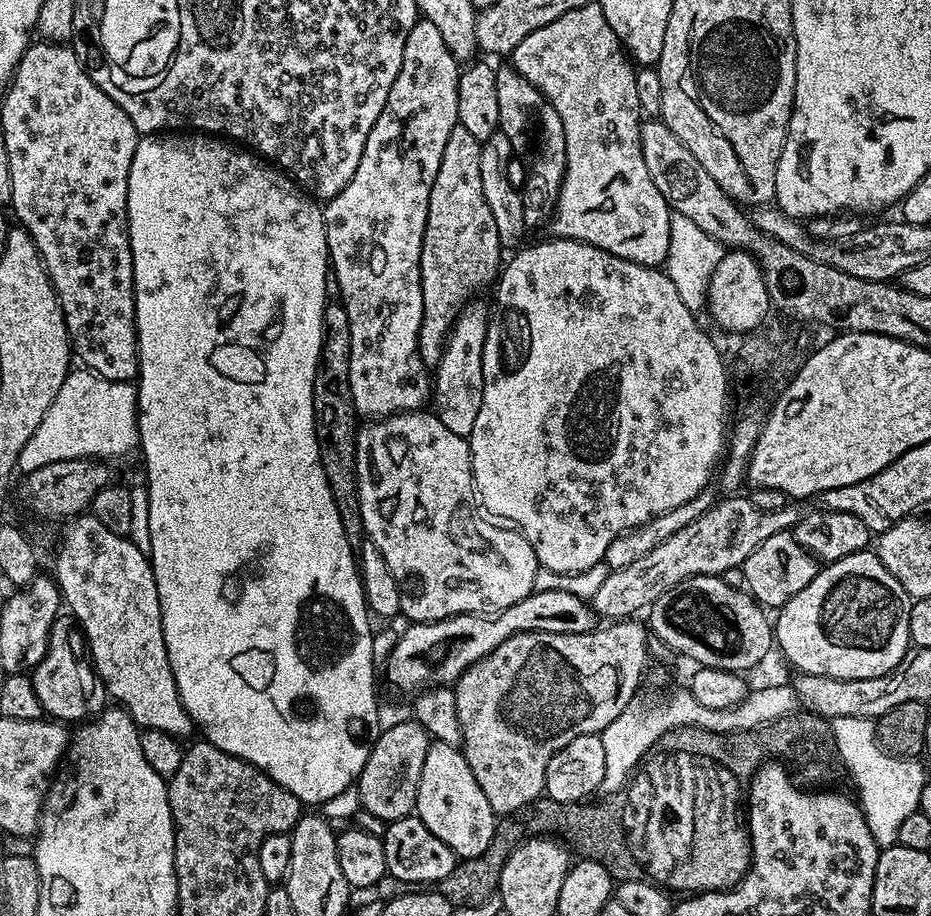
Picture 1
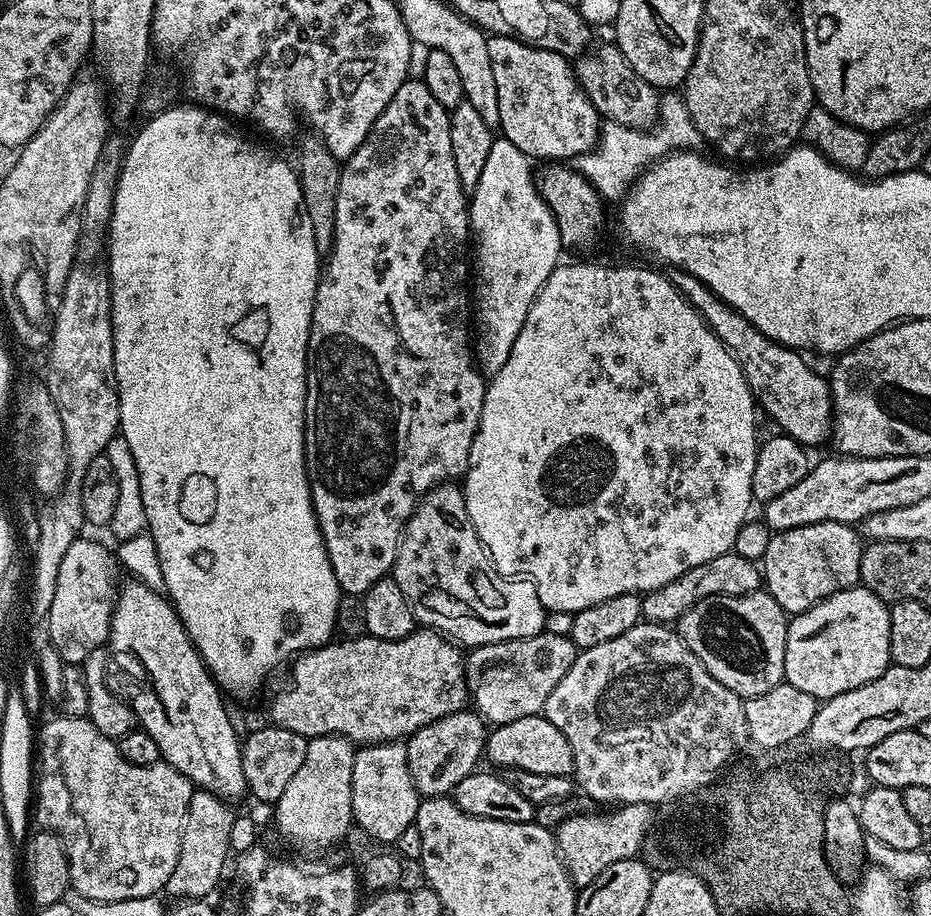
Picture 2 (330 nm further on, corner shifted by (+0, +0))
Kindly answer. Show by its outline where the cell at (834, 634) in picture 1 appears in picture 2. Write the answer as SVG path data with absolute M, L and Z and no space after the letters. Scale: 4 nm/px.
M857 586L830 594L788 621L784 678L823 702L874 682L892 664L890 608L879 592Z

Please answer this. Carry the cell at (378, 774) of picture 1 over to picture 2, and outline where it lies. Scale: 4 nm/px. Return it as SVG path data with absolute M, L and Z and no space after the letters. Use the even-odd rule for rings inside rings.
M461 710L446 718L438 718L413 736L407 737L408 769L416 791L421 797L447 796L462 782L462 778L477 771L476 764L486 752L489 729L486 721L475 710ZM469 711L469 712L468 712Z

